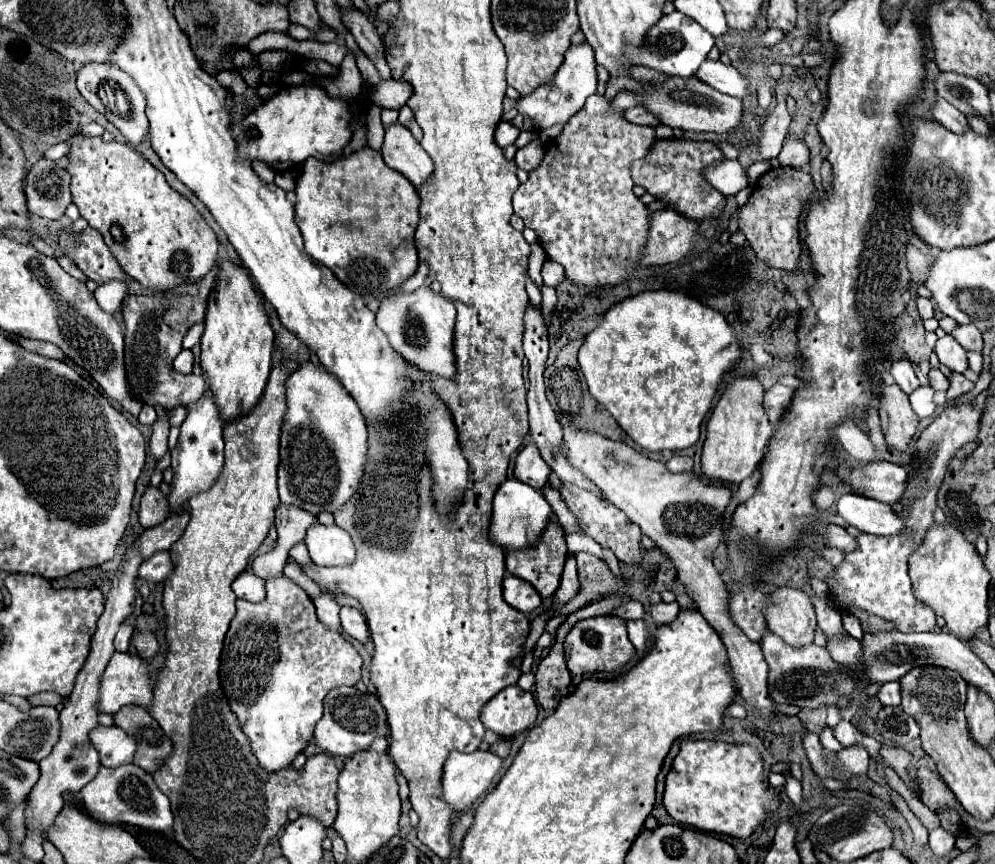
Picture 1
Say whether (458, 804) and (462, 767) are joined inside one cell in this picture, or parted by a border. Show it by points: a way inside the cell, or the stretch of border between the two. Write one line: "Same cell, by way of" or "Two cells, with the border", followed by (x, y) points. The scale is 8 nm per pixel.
Same cell, by way of (457, 802), (464, 786)

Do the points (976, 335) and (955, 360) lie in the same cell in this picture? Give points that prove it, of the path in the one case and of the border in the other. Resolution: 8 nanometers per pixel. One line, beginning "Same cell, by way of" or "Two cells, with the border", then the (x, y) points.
Two cells, with the border (952, 333), (952, 336), (954, 336), (954, 338), (958, 341), (958, 344), (960, 344), (960, 346), (964, 348), (964, 350), (967, 352)

